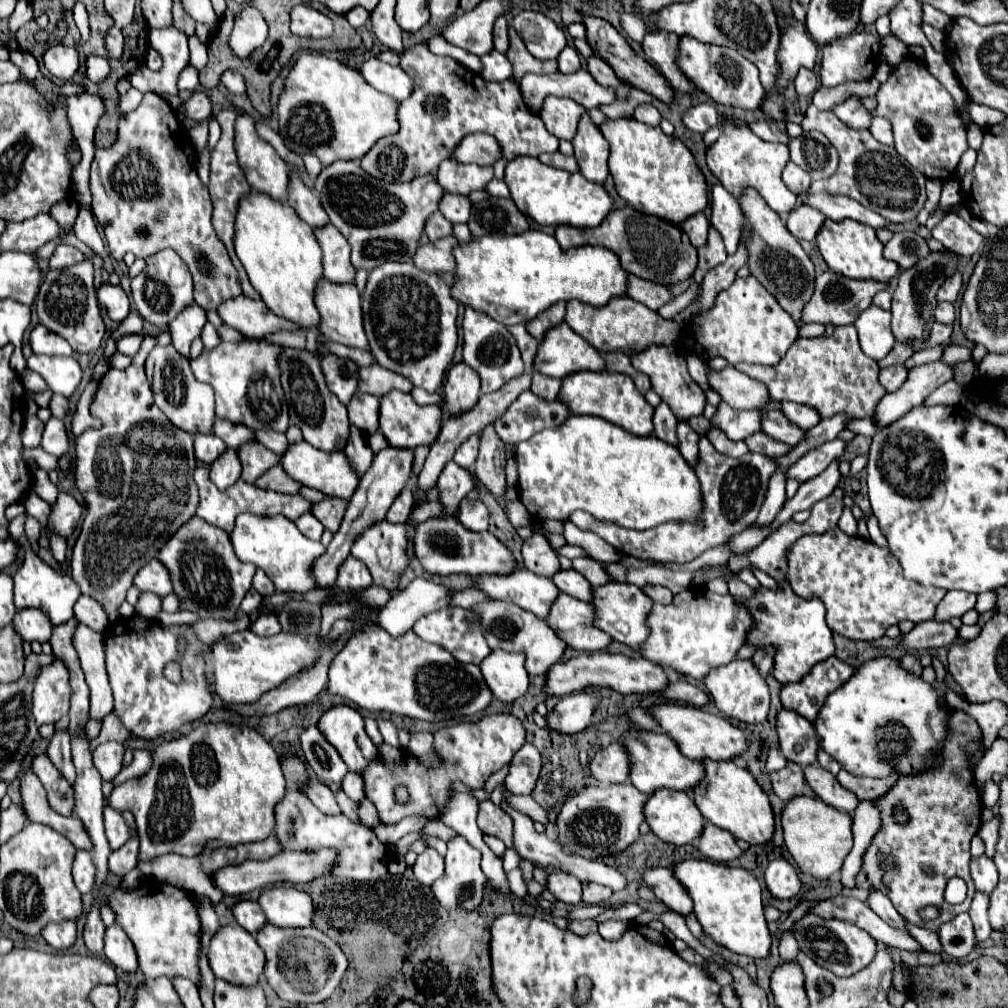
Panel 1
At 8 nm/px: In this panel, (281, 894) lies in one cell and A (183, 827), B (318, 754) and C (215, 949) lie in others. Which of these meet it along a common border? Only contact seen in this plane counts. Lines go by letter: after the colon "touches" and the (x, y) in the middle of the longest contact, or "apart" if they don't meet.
A: apart
B: apart
C: apart

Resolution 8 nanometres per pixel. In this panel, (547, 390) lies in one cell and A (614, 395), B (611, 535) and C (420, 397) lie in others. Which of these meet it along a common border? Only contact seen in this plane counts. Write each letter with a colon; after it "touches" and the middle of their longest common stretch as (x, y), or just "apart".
A: touches (559, 389)
B: apart
C: apart

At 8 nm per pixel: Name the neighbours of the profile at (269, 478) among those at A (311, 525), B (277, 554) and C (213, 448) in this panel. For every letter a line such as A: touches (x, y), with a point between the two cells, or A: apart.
A: apart
B: apart
C: apart

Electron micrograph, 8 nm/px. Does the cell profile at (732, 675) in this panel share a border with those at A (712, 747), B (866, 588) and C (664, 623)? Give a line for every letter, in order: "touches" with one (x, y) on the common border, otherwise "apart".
A: touches (727, 717)
B: apart
C: touches (716, 667)

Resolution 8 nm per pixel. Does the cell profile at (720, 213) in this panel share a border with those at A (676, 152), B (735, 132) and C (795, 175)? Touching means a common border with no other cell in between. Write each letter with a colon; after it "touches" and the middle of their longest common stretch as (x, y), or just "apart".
A: touches (708, 195)
B: touches (728, 191)
C: apart

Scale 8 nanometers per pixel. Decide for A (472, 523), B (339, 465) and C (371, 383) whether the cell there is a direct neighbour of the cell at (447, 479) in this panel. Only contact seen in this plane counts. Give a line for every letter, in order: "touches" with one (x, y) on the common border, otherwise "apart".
A: touches (460, 502)
B: apart
C: apart

